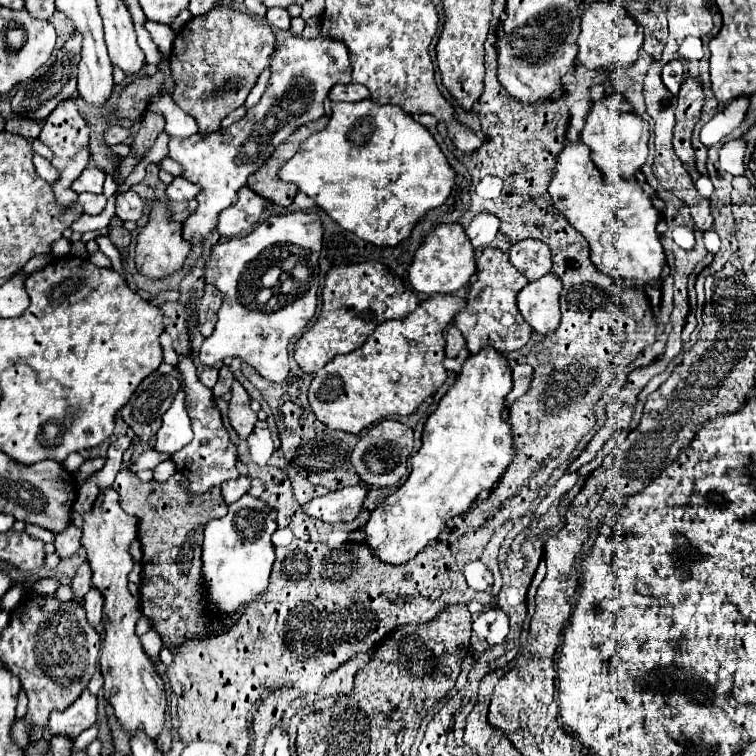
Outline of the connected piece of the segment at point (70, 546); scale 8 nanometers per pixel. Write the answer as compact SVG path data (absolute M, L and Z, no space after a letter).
M70 523L70 527L66 527L66 531L56 533L54 545L56 545L58 555L68 557L68 555L76 553L80 549L80 537L82 537L82 531L74 523Z

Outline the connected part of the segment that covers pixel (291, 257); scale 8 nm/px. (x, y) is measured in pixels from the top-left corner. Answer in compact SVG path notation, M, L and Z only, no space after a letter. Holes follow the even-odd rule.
M296 211L272 215L246 237L234 237L212 247L204 263L204 277L222 293L222 307L214 333L200 347L198 357L204 365L214 365L226 357L240 357L268 381L280 383L286 379L288 343L316 313L322 235L324 229L318 213ZM272 263L282 269L282 275L272 289L264 289L260 277Z

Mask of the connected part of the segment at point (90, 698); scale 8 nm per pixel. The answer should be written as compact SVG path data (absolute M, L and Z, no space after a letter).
M86 689L78 701L74 701L66 711L54 711L48 721L48 729L52 735L74 735L78 737L82 731L90 729L96 723L98 703L96 697Z

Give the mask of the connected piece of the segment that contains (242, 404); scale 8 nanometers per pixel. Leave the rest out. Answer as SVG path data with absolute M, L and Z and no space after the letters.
M238 381L232 383L232 399L230 399L228 417L234 431L240 435L240 439L246 439L252 433L254 423L258 421L256 413L250 409L250 397Z

